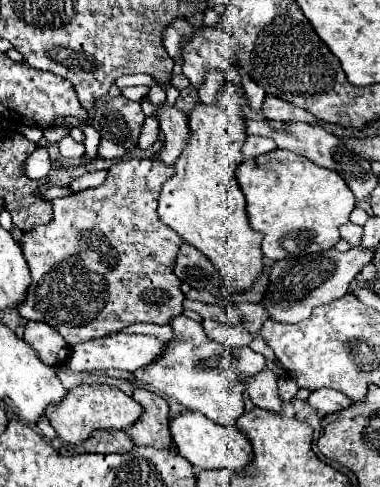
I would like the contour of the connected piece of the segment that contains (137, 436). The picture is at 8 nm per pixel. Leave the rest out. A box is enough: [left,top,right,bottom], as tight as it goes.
[129,386,173,448]

